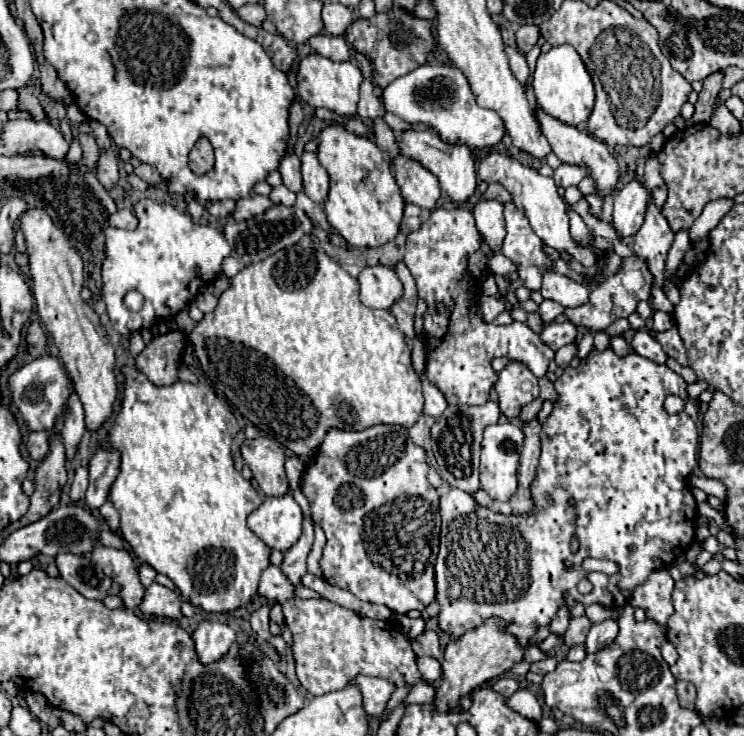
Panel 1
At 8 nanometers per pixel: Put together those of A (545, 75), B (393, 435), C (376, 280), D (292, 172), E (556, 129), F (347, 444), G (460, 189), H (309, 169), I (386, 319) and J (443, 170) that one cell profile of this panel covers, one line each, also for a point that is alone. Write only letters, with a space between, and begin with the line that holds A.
A
B F
C
D
E
G J
H
I

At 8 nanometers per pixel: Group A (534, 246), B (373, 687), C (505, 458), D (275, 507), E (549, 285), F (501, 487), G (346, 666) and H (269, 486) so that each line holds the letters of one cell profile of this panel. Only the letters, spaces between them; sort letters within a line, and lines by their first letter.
A
B
C F
D
E
G
H

